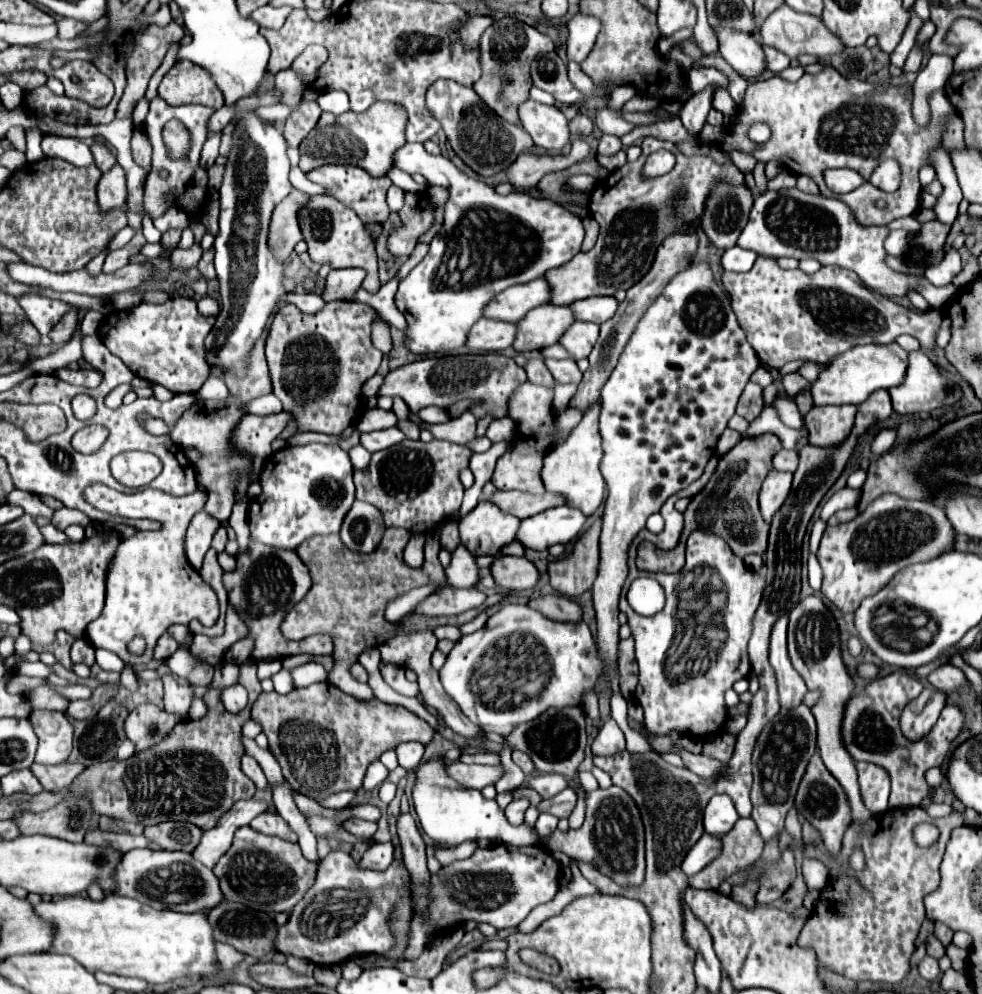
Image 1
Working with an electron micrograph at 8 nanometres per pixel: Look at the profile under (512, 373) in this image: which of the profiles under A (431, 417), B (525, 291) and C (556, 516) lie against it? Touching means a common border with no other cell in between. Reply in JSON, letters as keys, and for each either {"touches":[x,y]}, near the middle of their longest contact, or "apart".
{"A":{"touches":[431,405]},"B":"apart","C":"apart"}

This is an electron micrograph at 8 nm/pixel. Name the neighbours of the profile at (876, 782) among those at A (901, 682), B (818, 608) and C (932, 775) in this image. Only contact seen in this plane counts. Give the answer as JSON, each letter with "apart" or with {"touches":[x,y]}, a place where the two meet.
{"A":{"touches":[886,772]},"B":{"touches":[859,790]},"C":"apart"}

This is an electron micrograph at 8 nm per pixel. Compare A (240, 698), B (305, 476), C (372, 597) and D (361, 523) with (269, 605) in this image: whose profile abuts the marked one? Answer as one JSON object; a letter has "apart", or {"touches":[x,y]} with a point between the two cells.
{"A":"apart","B":{"touches":[272,546]},"C":{"touches":[299,601]},"D":"apart"}

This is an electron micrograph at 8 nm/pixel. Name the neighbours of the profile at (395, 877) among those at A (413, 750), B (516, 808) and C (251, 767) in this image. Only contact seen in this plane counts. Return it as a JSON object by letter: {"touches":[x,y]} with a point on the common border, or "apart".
{"A":"apart","B":"apart","C":"apart"}

